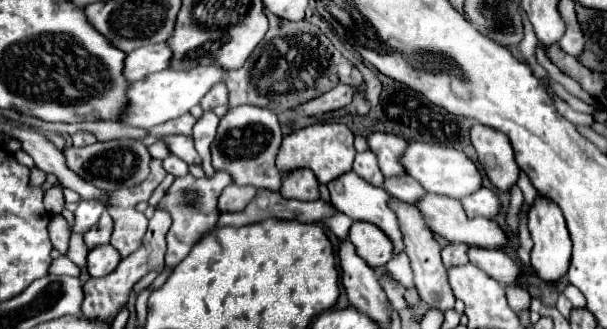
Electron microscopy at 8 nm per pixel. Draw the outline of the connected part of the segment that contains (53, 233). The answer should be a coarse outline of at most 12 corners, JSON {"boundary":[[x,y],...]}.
{"boundary":[[52,216],[48,232],[52,246],[68,252],[68,230],[62,216]]}

